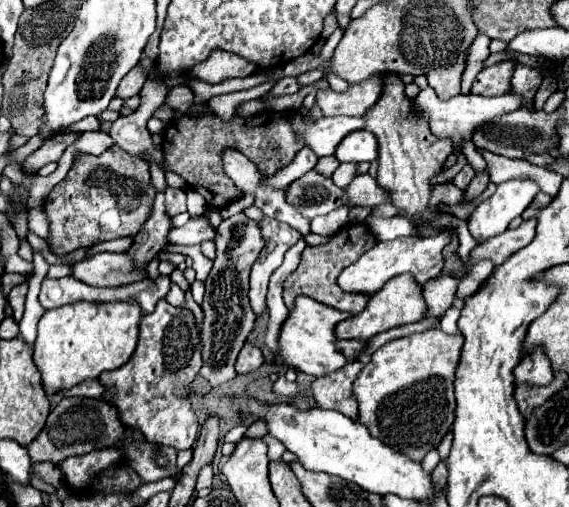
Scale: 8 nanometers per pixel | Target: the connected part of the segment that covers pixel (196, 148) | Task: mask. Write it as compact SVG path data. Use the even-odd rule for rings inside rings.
M265 110L257 116L241 116L241 112L235 112L235 118L231 122L223 122L215 114L205 116L179 116L175 122L171 122L165 128L163 134L163 160L167 170L183 176L187 184L205 196L209 208L225 208L227 204L233 204L243 198L239 188L231 184L231 180L223 172L223 152L227 148L239 150L245 154L251 162L257 164L259 172L267 178L279 172L281 168L289 166L295 158L295 154L305 146L299 136L295 136L295 130L291 128L291 114L293 112L273 112Z

